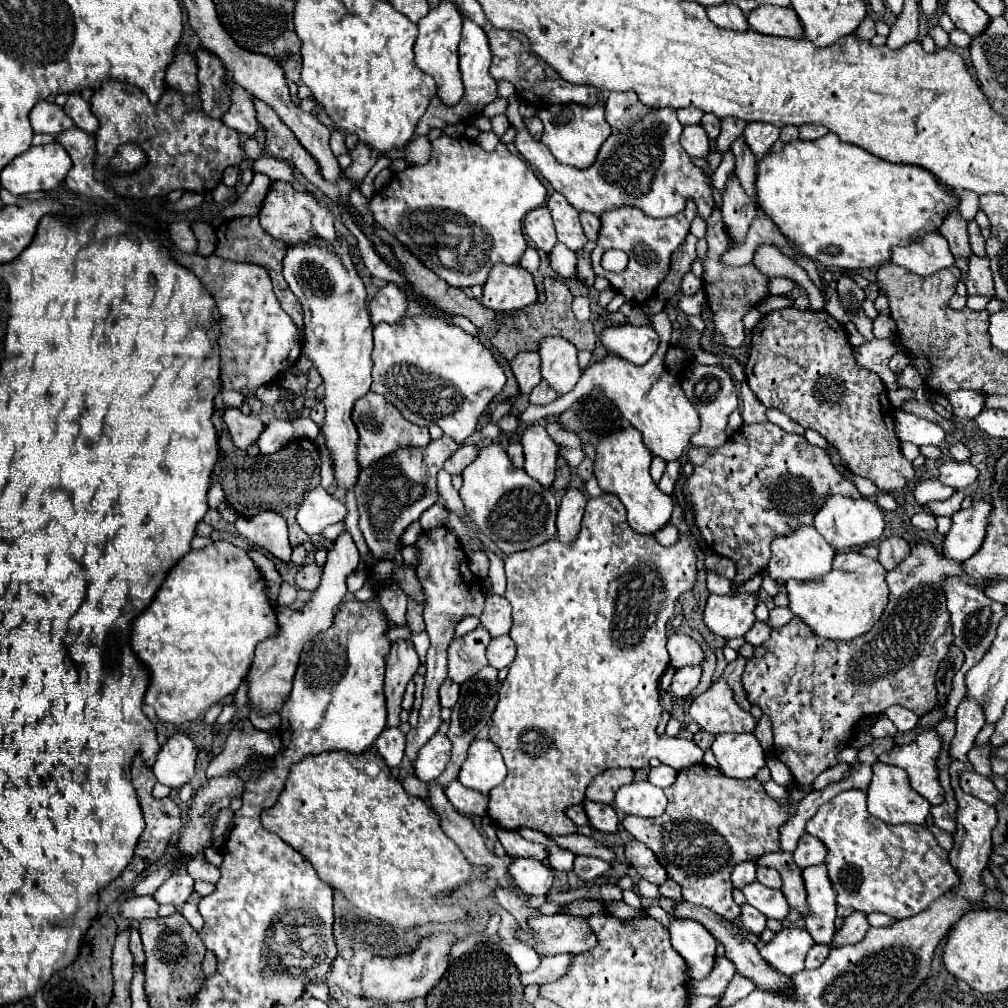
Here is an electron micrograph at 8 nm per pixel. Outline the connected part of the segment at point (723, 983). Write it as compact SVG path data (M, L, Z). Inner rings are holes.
M719 957L703 981L691 981L691 993L695 995L711 995L711 997L721 997L735 975L735 965L727 957Z

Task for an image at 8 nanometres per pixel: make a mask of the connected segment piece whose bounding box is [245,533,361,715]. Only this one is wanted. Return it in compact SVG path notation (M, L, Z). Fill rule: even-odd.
M343 533L341 537L337 537L333 549L329 549L329 555L327 555L327 563L323 567L323 579L321 579L321 585L317 587L317 591L313 591L311 599L305 603L305 607L301 611L293 611L289 607L283 607L277 611L277 621L279 621L279 637L269 637L265 639L263 643L257 645L257 651L255 651L255 659L253 659L253 665L251 665L251 671L247 673L245 681L249 685L249 703L253 709L257 709L261 715L271 715L271 713L277 713L287 695L291 693L291 685L293 685L293 675L295 675L295 669L297 669L297 663L299 663L299 655L301 655L301 649L303 645L313 639L317 633L325 631L333 617L335 617L335 611L339 607L341 601L345 601L345 595L347 595L347 585L345 585L345 579L349 573L353 573L359 565L361 557L359 557L359 551L351 539L349 533Z

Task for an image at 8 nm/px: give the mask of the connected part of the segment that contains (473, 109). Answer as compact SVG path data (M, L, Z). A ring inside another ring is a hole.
M465 19L463 21L463 33L461 33L461 43L459 43L459 69L461 69L461 75L463 75L463 85L465 85L465 95L463 99L459 101L459 105L455 107L445 107L441 103L439 97L433 97L429 107L427 107L427 113L419 119L419 125L415 127L415 137L421 137L421 135L427 135L429 129L437 127L437 129L443 129L443 125L449 125L449 123L461 123L477 113L481 113L481 109L495 101L497 99L497 83L495 79L491 77L489 73L489 65L491 65L491 49L489 49L489 41L487 41L487 35L485 31L475 25L473 21Z

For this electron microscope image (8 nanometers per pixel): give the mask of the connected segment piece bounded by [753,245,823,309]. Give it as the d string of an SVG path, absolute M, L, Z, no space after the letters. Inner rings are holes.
M761 245L755 251L753 263L767 277L777 277L779 275L779 277L793 279L797 285L801 285L807 291L809 301L811 301L809 309L823 309L823 297L821 297L819 289L811 283L811 279L807 277L807 273L797 263L793 263L789 257L785 257L777 247L773 247L773 245Z

